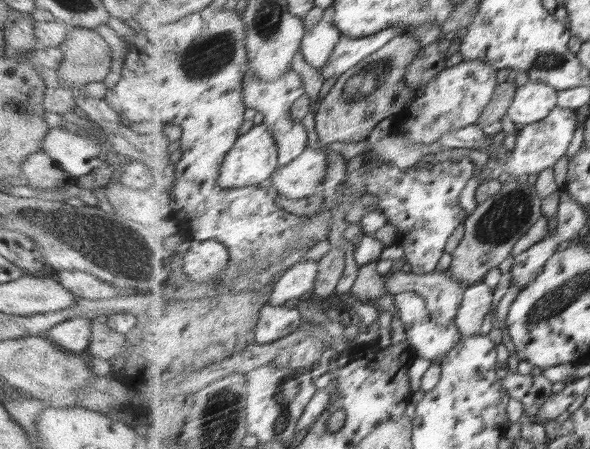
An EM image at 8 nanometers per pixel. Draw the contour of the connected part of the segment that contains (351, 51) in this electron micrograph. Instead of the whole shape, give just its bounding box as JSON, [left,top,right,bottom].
[319,27,405,82]

